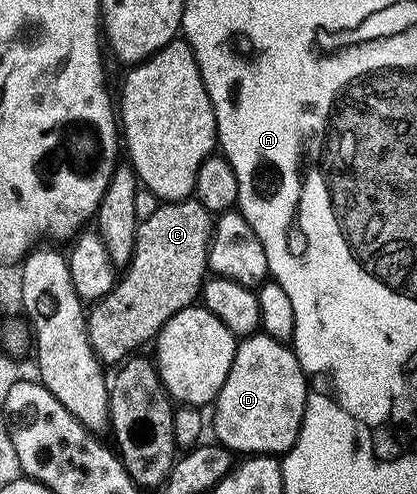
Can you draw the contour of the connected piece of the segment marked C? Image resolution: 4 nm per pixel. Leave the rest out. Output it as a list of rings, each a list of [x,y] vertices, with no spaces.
[[[194,199],[186,201],[164,201],[149,215],[149,219],[138,222],[136,241],[131,261],[122,270],[115,285],[101,298],[90,306],[87,314],[87,334],[91,346],[103,362],[111,367],[114,361],[123,363],[136,352],[138,345],[150,342],[159,336],[159,329],[177,311],[187,309],[200,300],[203,283],[209,276],[207,268],[207,252],[211,246],[213,221],[207,209]]]

